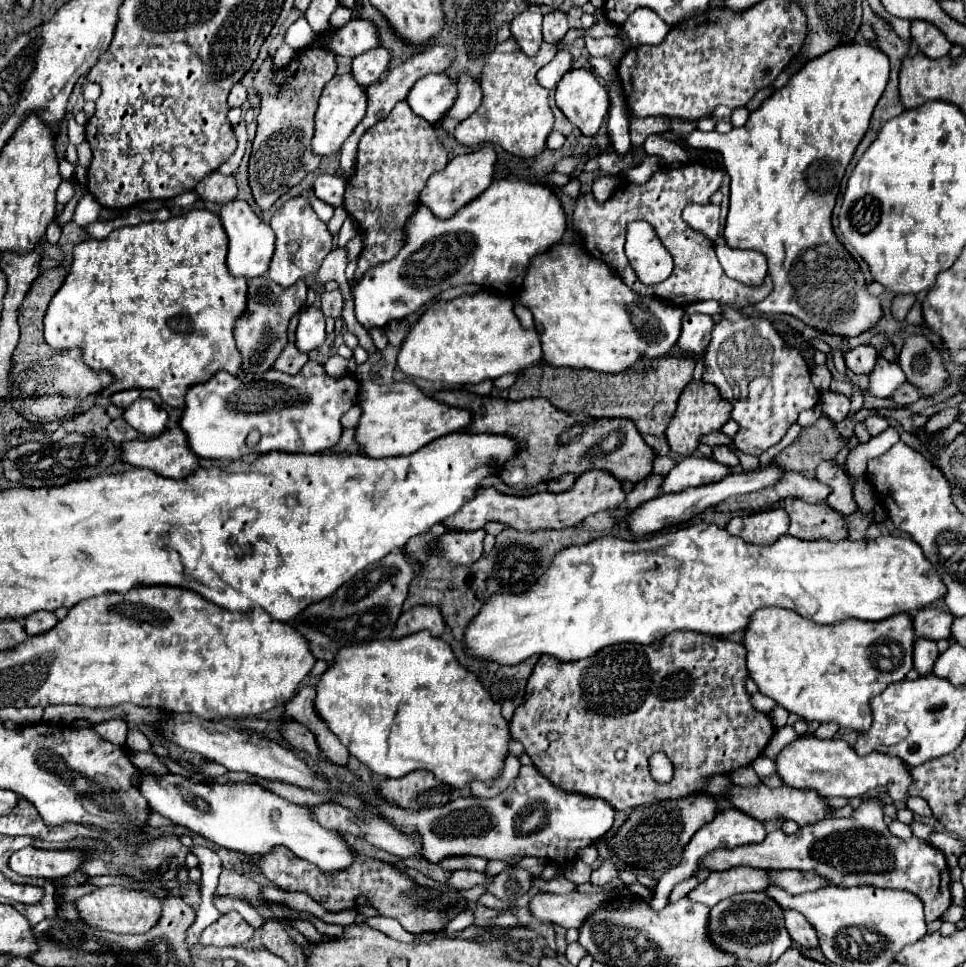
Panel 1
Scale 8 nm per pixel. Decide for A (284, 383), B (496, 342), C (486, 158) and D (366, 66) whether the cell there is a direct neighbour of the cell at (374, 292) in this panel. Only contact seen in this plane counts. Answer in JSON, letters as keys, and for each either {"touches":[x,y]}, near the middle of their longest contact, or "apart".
{"A":"apart","B":{"touches":[497,292]},"C":{"touches":[458,210]},"D":"apart"}

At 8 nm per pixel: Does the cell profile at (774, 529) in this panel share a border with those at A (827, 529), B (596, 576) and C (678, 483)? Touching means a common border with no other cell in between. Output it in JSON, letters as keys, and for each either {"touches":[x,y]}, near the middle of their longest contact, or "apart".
{"A":{"touches":[789,519]},"B":{"touches":[752,542]},"C":"apart"}

